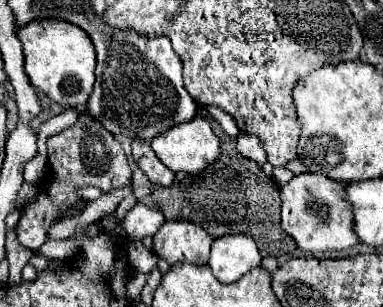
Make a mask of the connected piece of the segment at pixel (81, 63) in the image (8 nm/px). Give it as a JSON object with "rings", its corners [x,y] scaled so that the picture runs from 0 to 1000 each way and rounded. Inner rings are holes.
{"rings":[[[110,62],[78,68],[68,88],[47,88],[47,121],[63,153],[68,244],[99,296],[167,349],[198,349],[230,329],[245,277],[251,166],[219,94],[178,68]]]}

